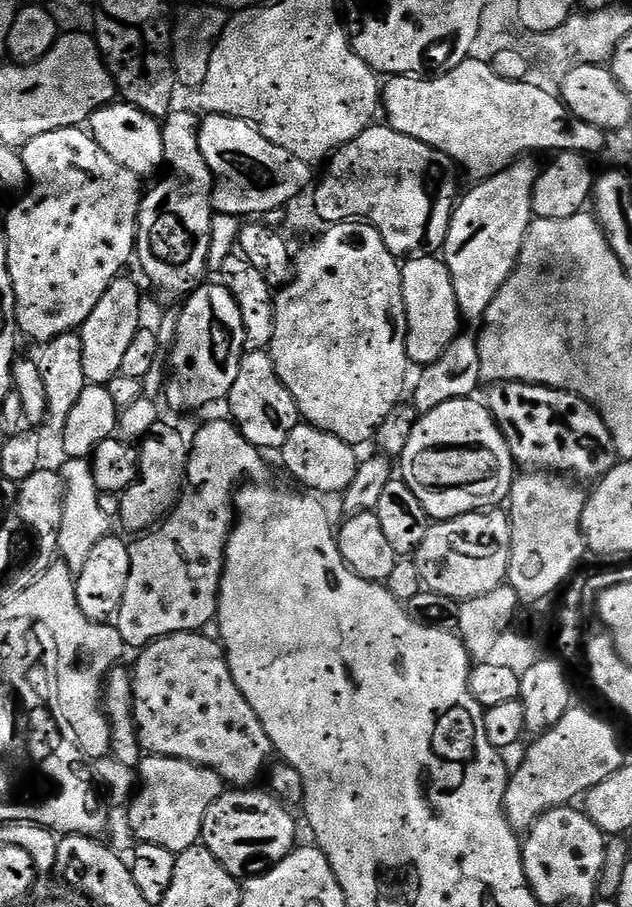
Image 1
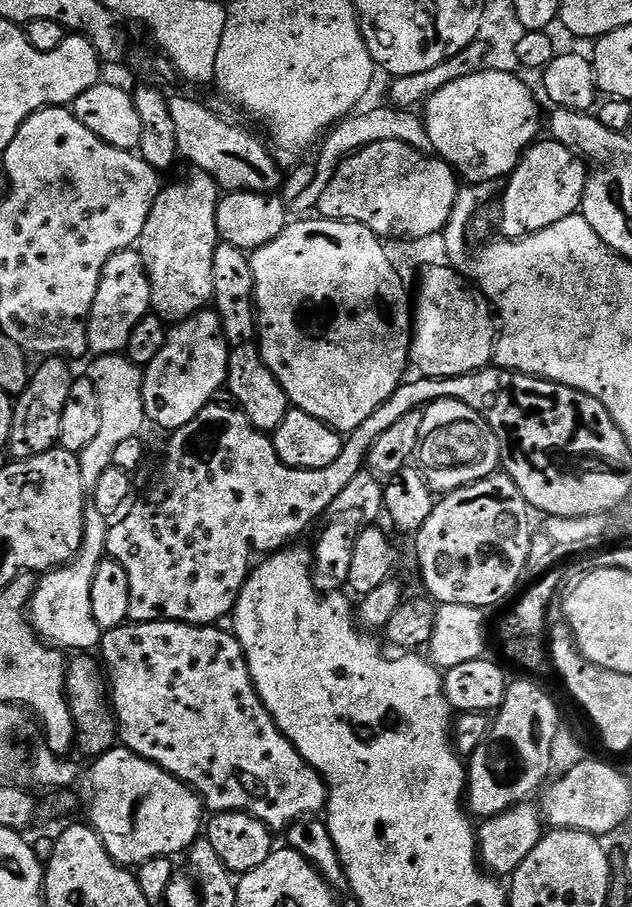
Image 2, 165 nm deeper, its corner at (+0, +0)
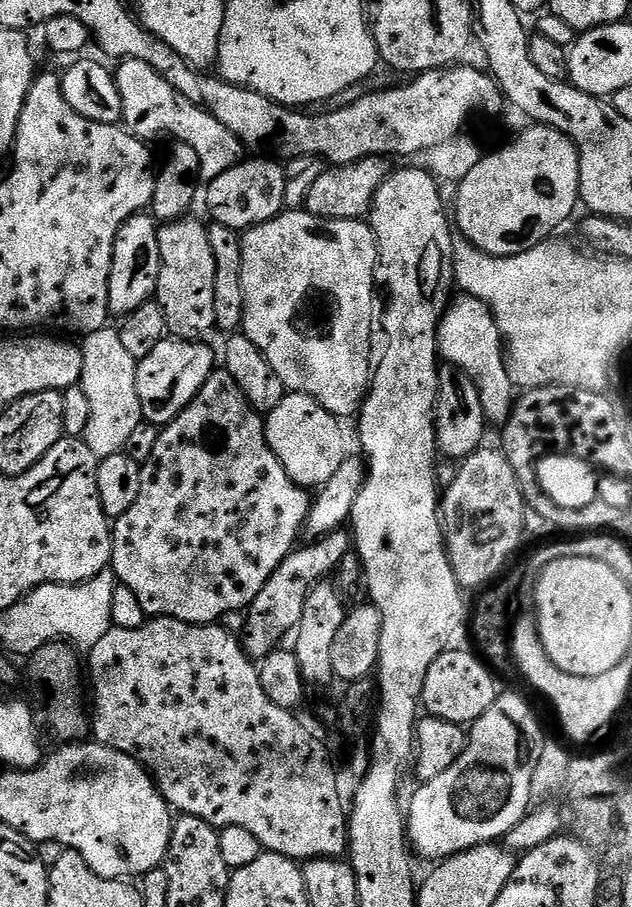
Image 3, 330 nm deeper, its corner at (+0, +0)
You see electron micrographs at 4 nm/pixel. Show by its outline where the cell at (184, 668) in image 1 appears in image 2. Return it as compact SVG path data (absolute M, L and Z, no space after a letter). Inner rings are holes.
M155 620L145 624L125 622L120 627L109 628L103 633L98 645L98 652L106 665L106 676L110 681L110 699L116 713L119 743L123 747L129 748L134 754L141 756L143 760L149 760L151 764L156 764L174 778L187 784L204 801L204 807L209 813L249 812L267 828L271 828L273 833L280 834L296 821L304 817L315 817L327 809L327 784L318 774L318 770L314 770L314 766L310 766L310 762L306 762L306 758L302 758L302 754L298 754L296 747L278 730L270 710L266 710L258 690L252 684L252 675L248 669L246 654L233 633L223 632L215 626L183 624L177 620Z

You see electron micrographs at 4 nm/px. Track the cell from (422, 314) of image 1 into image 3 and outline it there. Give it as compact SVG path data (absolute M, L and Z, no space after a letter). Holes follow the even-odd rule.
M460 294L449 303L440 319L438 352L447 363L461 368L479 390L484 402L484 419L489 425L508 423L514 407L514 377L506 363L506 341L500 334L495 314L486 302L467 294Z

